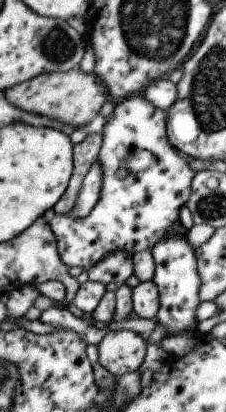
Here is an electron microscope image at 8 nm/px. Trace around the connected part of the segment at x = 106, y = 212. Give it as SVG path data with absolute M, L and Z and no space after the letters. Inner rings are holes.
M134 95L130 98L122 99L120 102L116 103L116 106L113 108L112 113L107 118L105 125L102 129L102 148L99 154L99 160L101 164L101 190L100 190L100 200L96 205L96 208L92 210L90 216L87 216L85 219L76 220L73 219L70 215L61 215L60 213L55 213L51 218L49 223L51 224L52 230L56 235L58 244L59 244L59 253L61 259L70 267L78 266L78 268L83 268L83 270L92 269L93 266L96 266L100 261L102 261L110 253L128 253L132 256L134 253L141 253L142 251L150 251L154 245L159 241L162 241L167 235L182 235L185 234L186 230L182 227L180 223L180 209L184 207L185 202L190 194L190 185L191 178L195 175L195 172L190 168L190 165L186 162L186 159L178 152L168 141L166 136L166 113L167 110L162 110L156 108L150 101L147 101L143 96ZM124 166L128 174L126 178L116 178L116 170Z

